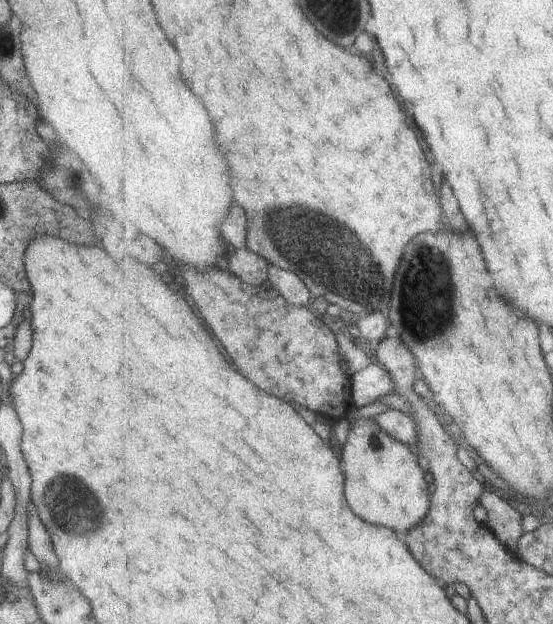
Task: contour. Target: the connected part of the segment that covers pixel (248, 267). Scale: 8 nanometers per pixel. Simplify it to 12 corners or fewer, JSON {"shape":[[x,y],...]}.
{"shape":[[249,248],[234,249],[230,271],[265,286],[271,261]]}

